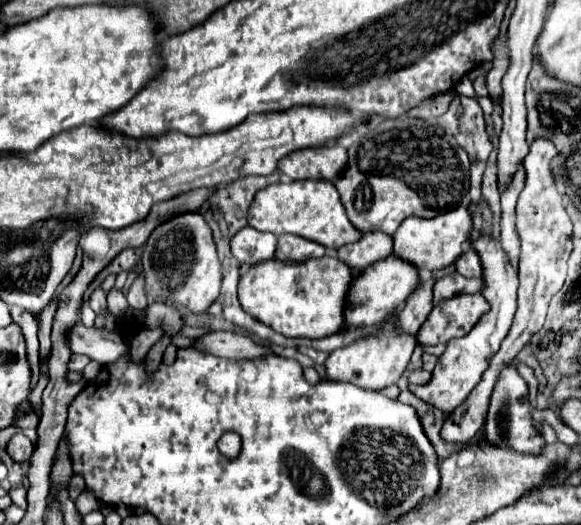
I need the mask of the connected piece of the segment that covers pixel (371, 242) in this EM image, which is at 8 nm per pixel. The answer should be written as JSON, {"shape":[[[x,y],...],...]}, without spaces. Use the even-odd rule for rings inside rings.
{"shape":[[[381,231],[365,233],[359,241],[349,243],[337,251],[339,259],[353,271],[361,271],[375,261],[381,261],[393,253],[393,237]]]}

